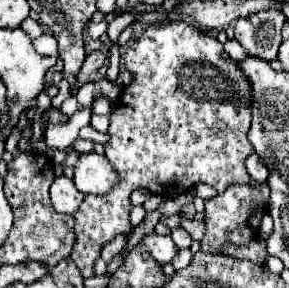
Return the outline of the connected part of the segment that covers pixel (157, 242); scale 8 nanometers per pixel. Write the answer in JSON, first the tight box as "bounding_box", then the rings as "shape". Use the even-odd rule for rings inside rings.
{"bounding_box":[141,233,177,263],"shape":[[[149,233],[149,235],[143,237],[141,245],[159,263],[169,263],[177,253],[177,247],[175,247],[175,243],[173,243],[173,239],[169,235],[163,237],[163,235],[157,235],[157,233]]]}

